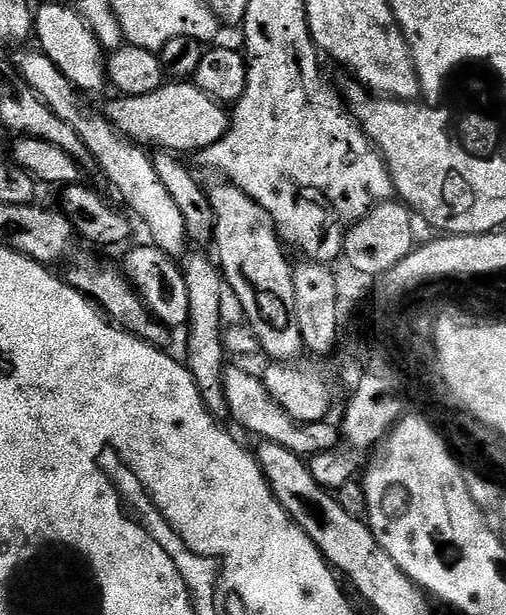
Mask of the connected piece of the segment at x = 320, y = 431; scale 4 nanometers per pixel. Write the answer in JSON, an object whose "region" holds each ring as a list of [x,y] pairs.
{"region":[[[228,367],[223,373],[225,402],[228,403],[230,419],[236,420],[247,432],[260,436],[260,441],[285,446],[293,454],[304,458],[317,456],[325,451],[331,451],[336,446],[336,425],[327,420],[318,420],[312,424],[298,424],[281,406],[271,397],[269,390],[263,385],[262,379],[243,368]]]}

